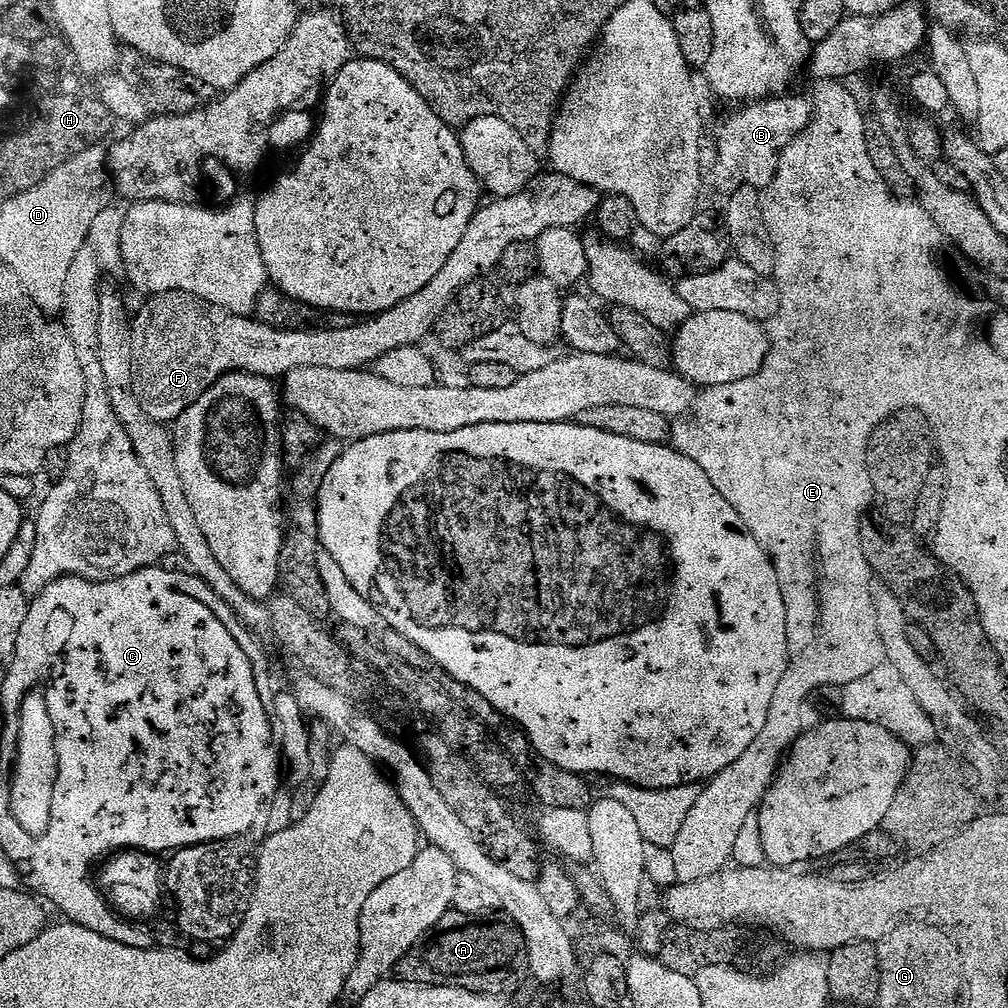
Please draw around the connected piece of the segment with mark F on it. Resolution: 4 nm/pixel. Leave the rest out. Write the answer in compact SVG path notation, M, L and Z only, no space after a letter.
M555 170L549 171L549 176L544 174L537 175L536 179L528 185L527 188L517 194L517 196L501 196L493 199L493 204L485 203L483 207L477 211L476 217L470 222L470 226L466 230L466 234L462 234L462 242L458 242L458 246L454 246L454 254L450 254L450 258L446 258L446 266L442 266L442 270L438 270L438 274L434 274L434 278L430 278L430 282L426 282L426 286L422 286L422 290L418 290L418 294L410 294L410 298L406 298L406 302L398 302L398 306L394 306L385 312L378 312L374 316L361 319L359 322L352 322L356 324L348 324L345 328L331 328L325 326L322 328L303 328L297 332L283 332L282 330L274 330L270 326L260 324L252 316L239 316L230 310L226 310L220 304L214 303L213 300L202 298L193 292L183 292L182 290L174 290L173 292L158 292L147 297L148 300L140 308L140 313L135 313L132 320L132 363L134 365L134 384L138 389L138 395L142 406L146 410L146 414L150 414L150 418L159 420L161 422L175 422L179 420L180 415L191 406L200 395L205 392L210 386L214 386L214 382L221 380L226 374L231 372L249 372L255 376L266 376L269 378L283 378L288 375L290 370L298 370L302 366L322 366L326 370L350 370L355 372L363 369L365 366L375 365L378 358L382 358L382 354L390 354L390 350L398 350L399 348L411 348L413 346L423 345L424 339L433 331L437 331L442 314L446 310L446 306L450 306L450 302L454 302L457 294L470 282L487 277L488 272L499 265L502 254L506 251L506 246L514 246L514 242L519 240L536 241L542 234L546 234L546 230L551 228L575 228L581 227L580 223L584 219L595 217L596 207L600 205L601 193L597 189L592 188L589 184L578 182L569 176L563 176L560 172Z

